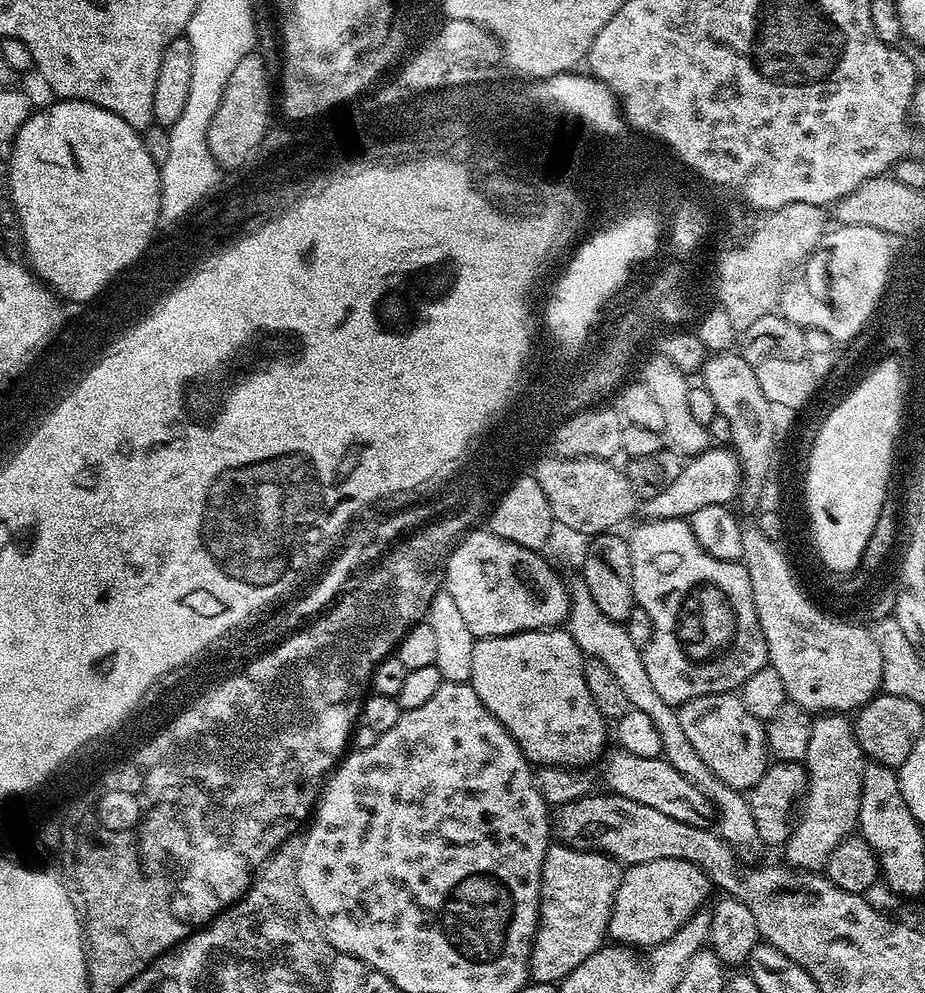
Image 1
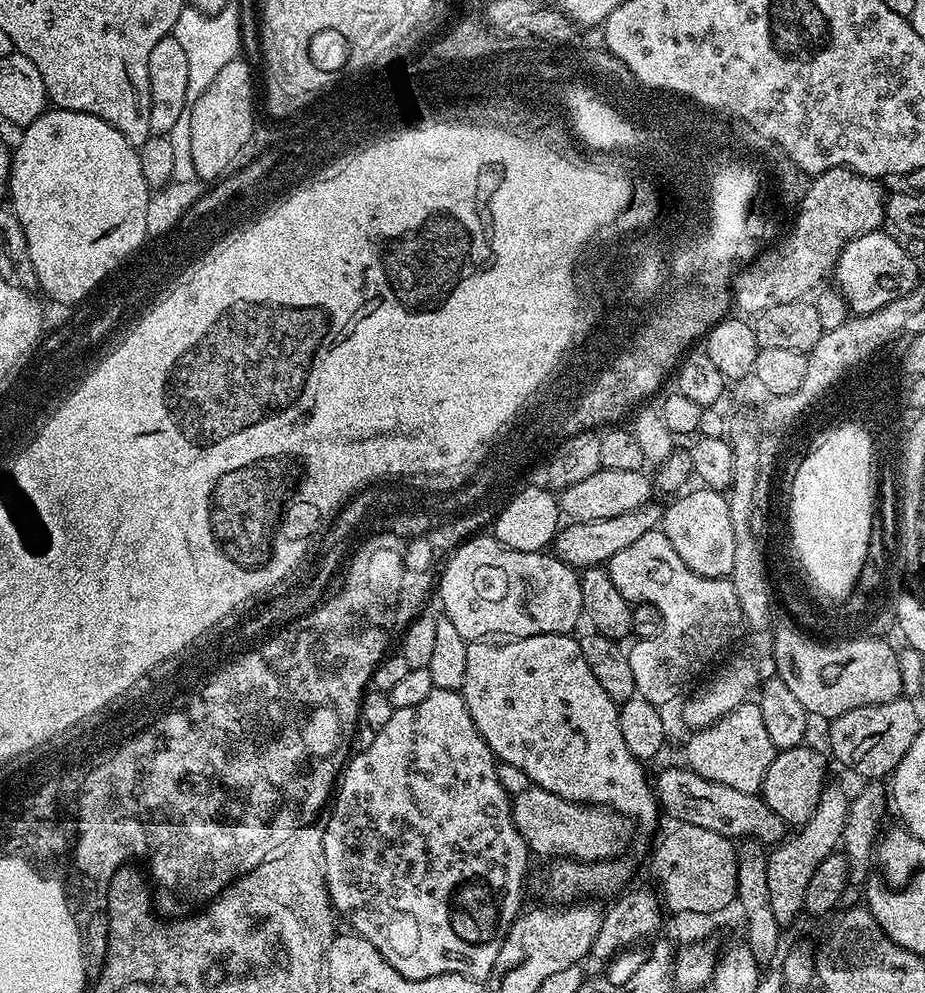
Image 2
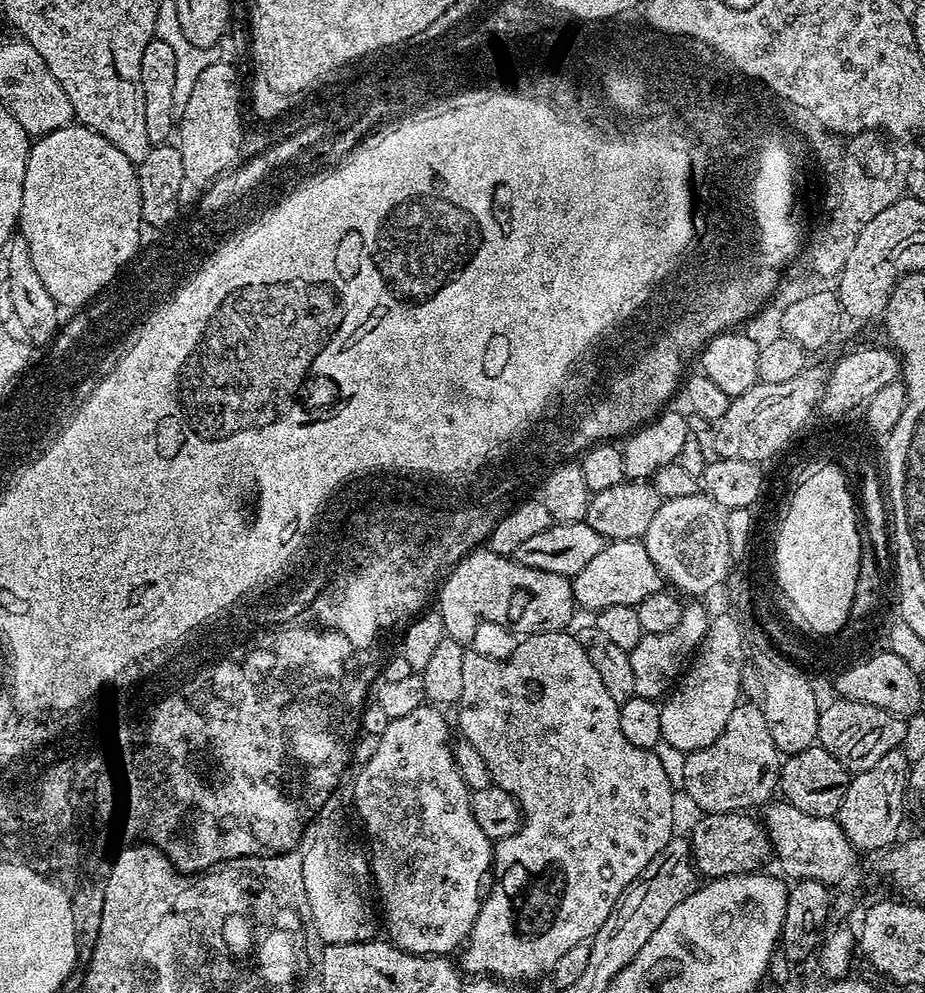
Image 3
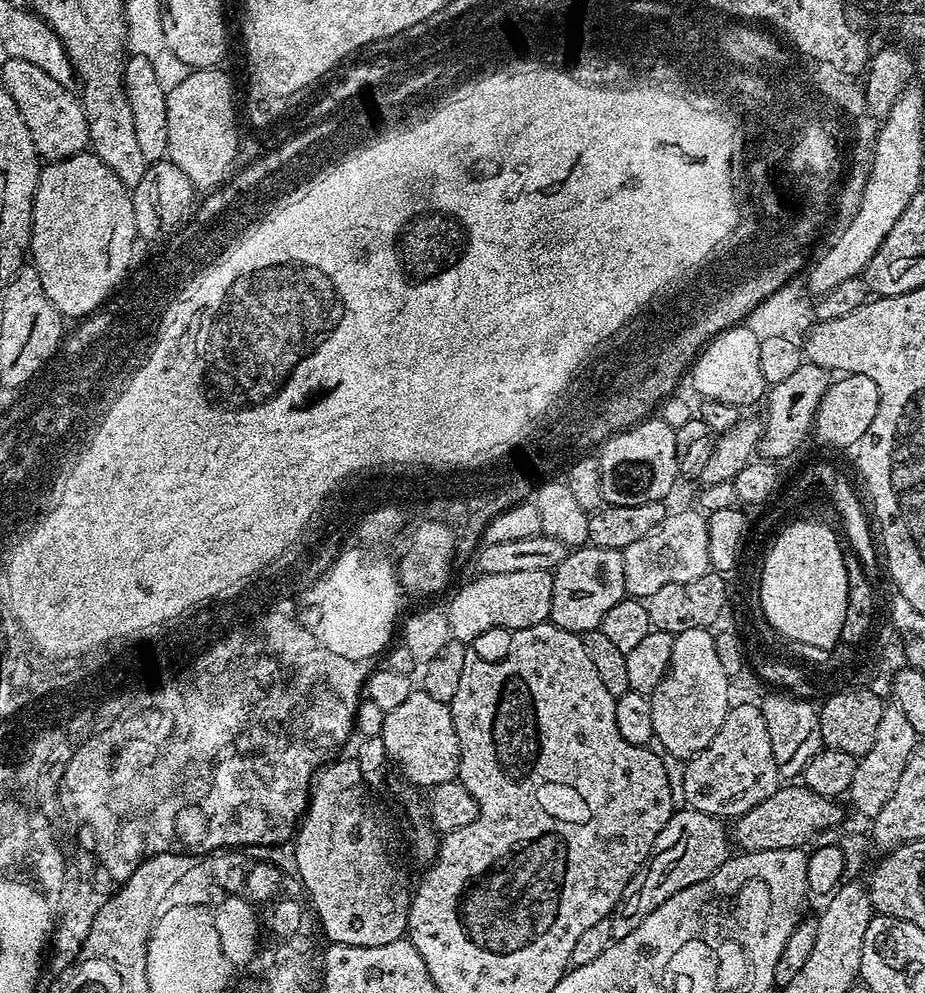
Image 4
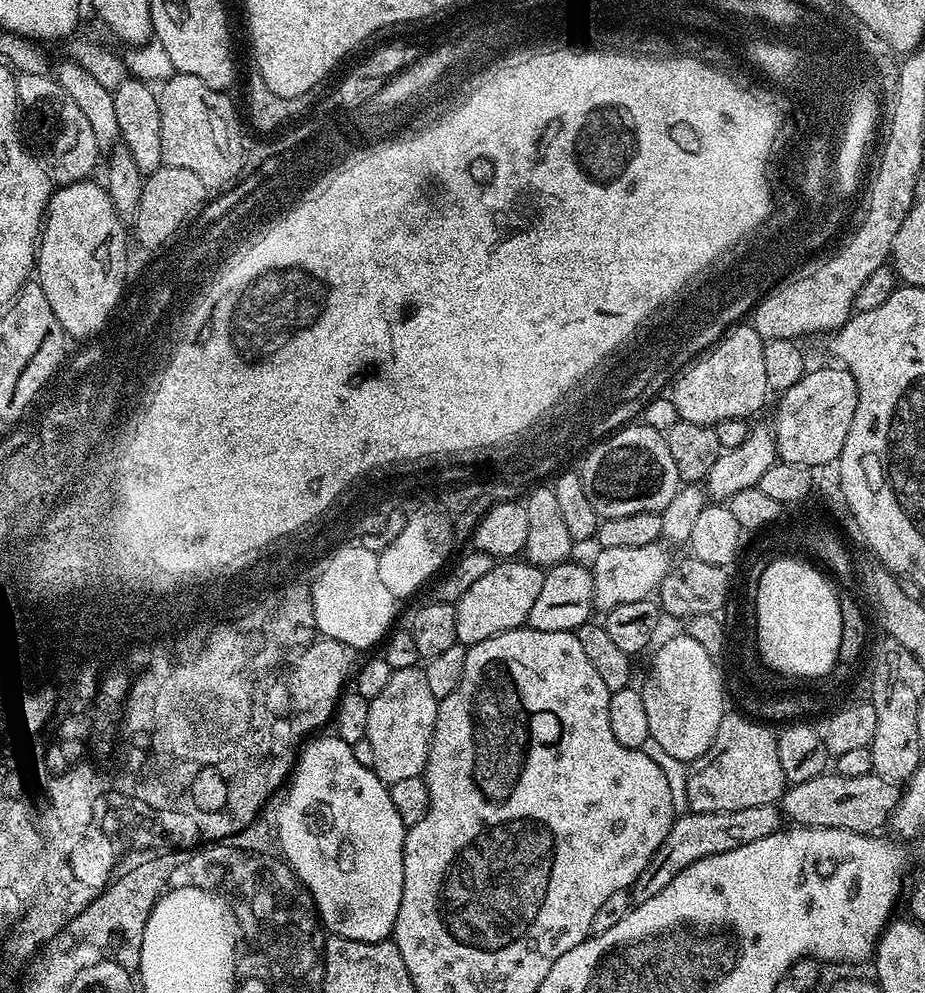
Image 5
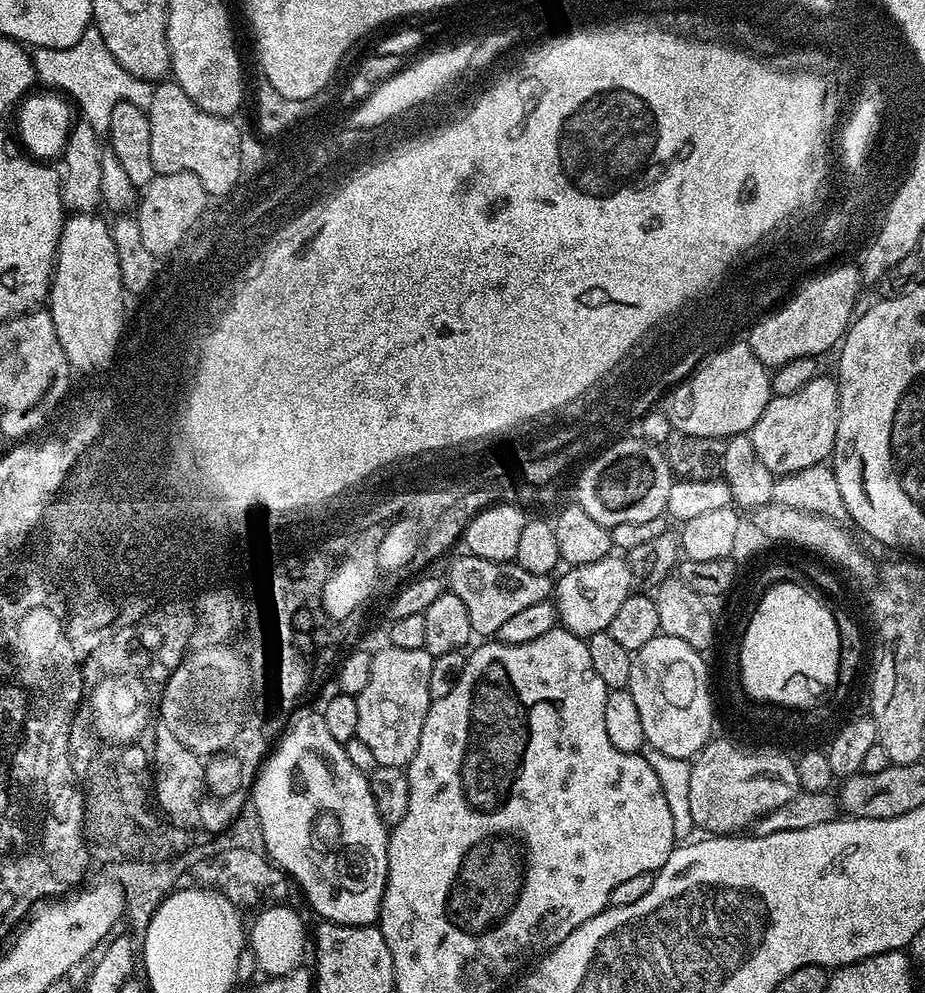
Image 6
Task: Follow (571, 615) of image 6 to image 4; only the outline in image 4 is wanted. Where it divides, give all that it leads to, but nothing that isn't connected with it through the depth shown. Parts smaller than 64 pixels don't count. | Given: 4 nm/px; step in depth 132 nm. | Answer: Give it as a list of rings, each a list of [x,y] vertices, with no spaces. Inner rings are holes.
[[[695,511],[667,513],[654,531],[624,548],[624,586],[629,597],[645,600],[661,586],[670,582],[694,581],[711,569],[707,517],[701,511]]]

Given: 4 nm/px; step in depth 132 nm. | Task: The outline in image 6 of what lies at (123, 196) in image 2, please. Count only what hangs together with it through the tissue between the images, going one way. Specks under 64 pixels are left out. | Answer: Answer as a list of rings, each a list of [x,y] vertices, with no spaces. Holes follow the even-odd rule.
[[[80,210],[65,219],[64,229],[56,247],[56,266],[52,274],[52,286],[50,289],[50,311],[54,322],[54,330],[58,334],[58,342],[61,343],[64,353],[67,356],[72,356],[72,360],[83,368],[86,366],[96,368],[96,364],[104,364],[104,360],[108,360],[108,355],[112,352],[112,344],[116,344],[116,331],[120,328],[120,296],[123,294],[122,274],[118,270],[118,250],[114,250],[112,229],[107,219],[104,221],[102,217],[96,215],[100,214],[93,214],[88,210]]]

